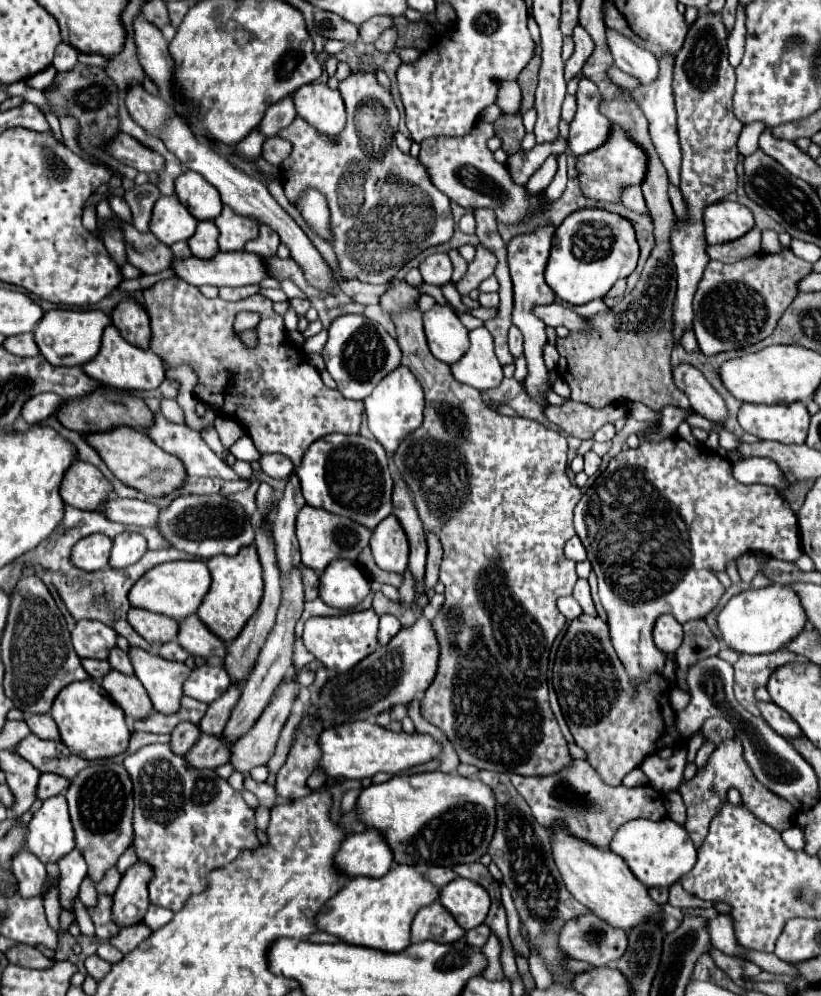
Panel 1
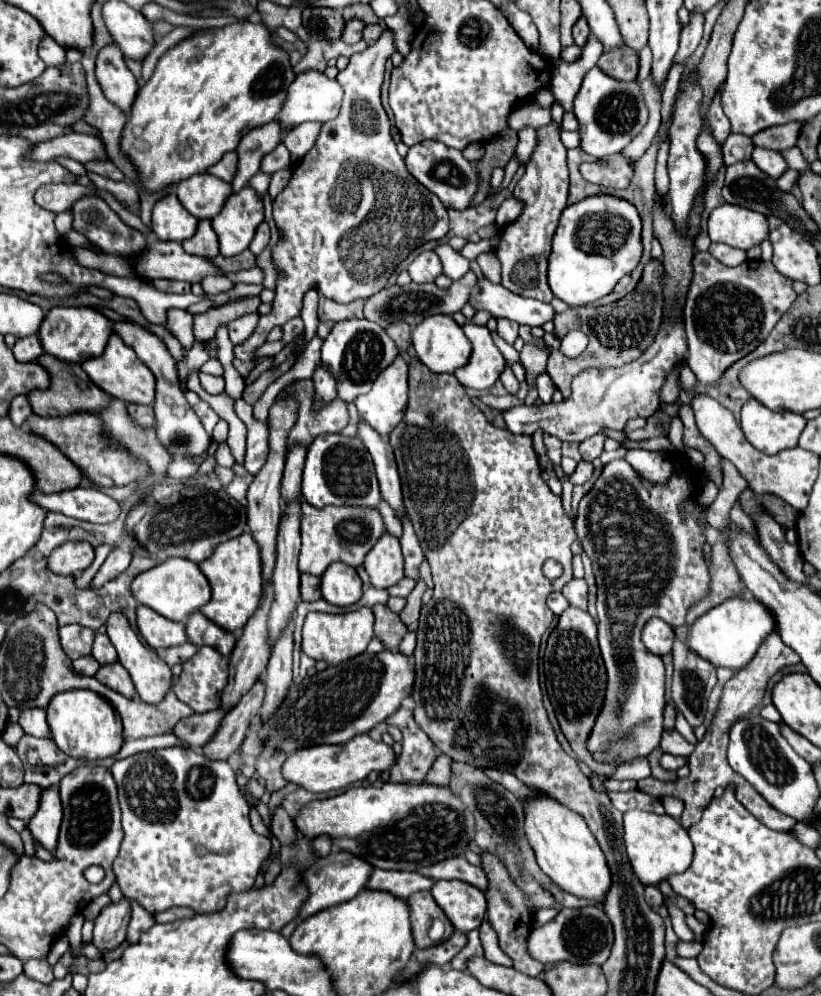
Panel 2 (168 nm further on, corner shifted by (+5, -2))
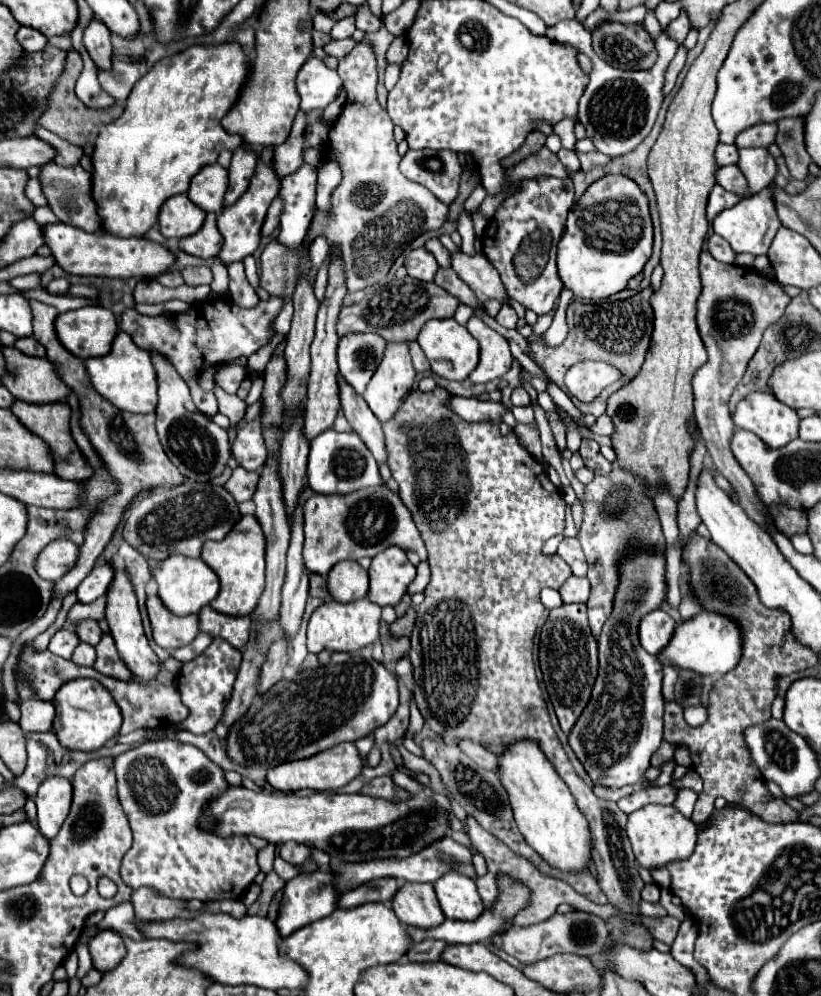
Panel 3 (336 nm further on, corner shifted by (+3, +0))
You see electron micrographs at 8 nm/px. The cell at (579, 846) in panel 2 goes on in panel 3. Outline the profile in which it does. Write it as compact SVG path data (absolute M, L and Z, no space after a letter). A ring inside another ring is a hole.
M520 739L514 741L506 751L498 757L498 777L502 787L508 793L514 821L528 841L528 845L538 851L552 867L574 871L588 865L592 859L588 823L584 823L584 815L580 815L574 797L566 783L560 779L552 763L544 757L542 749L530 741Z

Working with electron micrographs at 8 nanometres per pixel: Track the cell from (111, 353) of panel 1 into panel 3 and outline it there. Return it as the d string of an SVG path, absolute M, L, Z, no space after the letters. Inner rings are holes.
M118 333L112 343L112 351L104 357L88 359L86 371L94 389L114 407L120 407L130 413L154 413L158 405L158 381L152 365L152 355L148 351L138 349L132 343L130 335Z

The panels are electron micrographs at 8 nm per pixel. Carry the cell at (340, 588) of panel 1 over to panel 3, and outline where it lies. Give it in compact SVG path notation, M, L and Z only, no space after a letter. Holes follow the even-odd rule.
M340 561L328 573L328 591L342 603L364 599L368 595L368 571L356 561Z

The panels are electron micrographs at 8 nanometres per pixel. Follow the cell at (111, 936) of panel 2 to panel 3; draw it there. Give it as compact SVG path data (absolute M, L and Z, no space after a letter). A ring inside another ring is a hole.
M102 931L98 933L90 943L90 955L92 955L92 967L100 973L112 971L126 955L126 947L120 935L114 931Z

